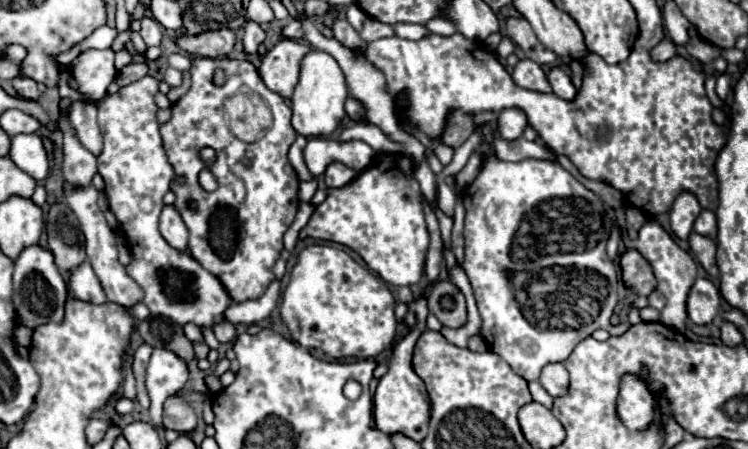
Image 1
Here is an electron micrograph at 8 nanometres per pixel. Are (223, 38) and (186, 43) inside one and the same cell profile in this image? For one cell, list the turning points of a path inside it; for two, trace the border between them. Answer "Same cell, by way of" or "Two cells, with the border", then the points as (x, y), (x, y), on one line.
Same cell, by way of (204, 42)

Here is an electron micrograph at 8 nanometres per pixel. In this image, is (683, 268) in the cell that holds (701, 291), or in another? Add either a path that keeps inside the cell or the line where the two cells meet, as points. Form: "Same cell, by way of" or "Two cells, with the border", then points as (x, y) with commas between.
Two cells, with the border (687, 322), (686, 299), (688, 298), (688, 293), (690, 292), (690, 289), (692, 288), (692, 285), (694, 284), (694, 281), (697, 278)

